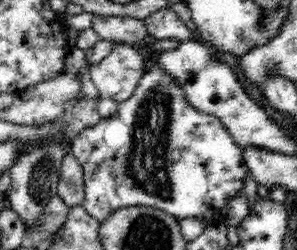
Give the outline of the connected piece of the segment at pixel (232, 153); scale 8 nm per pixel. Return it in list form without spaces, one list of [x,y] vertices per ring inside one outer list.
[[[152,60],[148,64],[148,69],[145,75],[141,76],[139,84],[135,92],[127,100],[118,103],[118,109],[116,114],[111,117],[102,118],[95,126],[90,128],[85,127],[77,136],[71,138],[69,142],[69,150],[71,154],[79,161],[83,171],[85,194],[83,197],[83,206],[86,211],[96,218],[99,223],[109,218],[109,215],[117,210],[117,208],[123,208],[125,206],[148,206],[158,208],[165,213],[175,217],[177,220],[189,217],[202,217],[207,222],[222,222],[224,217],[225,203],[234,197],[237,193],[243,191],[245,186],[243,180],[248,172],[248,166],[244,161],[242,155],[242,149],[235,142],[232,134],[223,126],[223,123],[212,114],[205,114],[200,110],[197,110],[194,106],[191,106],[184,95],[184,90],[174,82],[174,78],[171,78],[165,69],[161,67],[161,64],[155,64]]]

